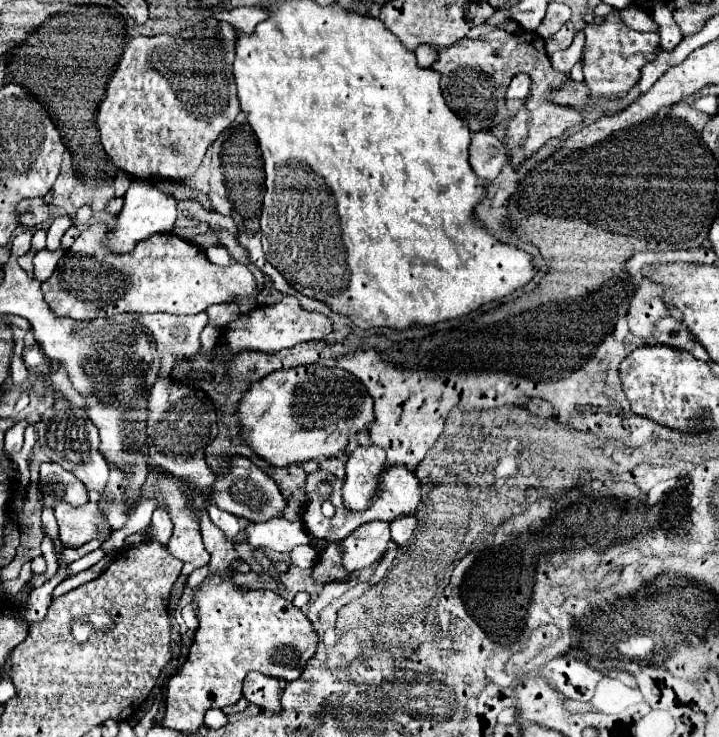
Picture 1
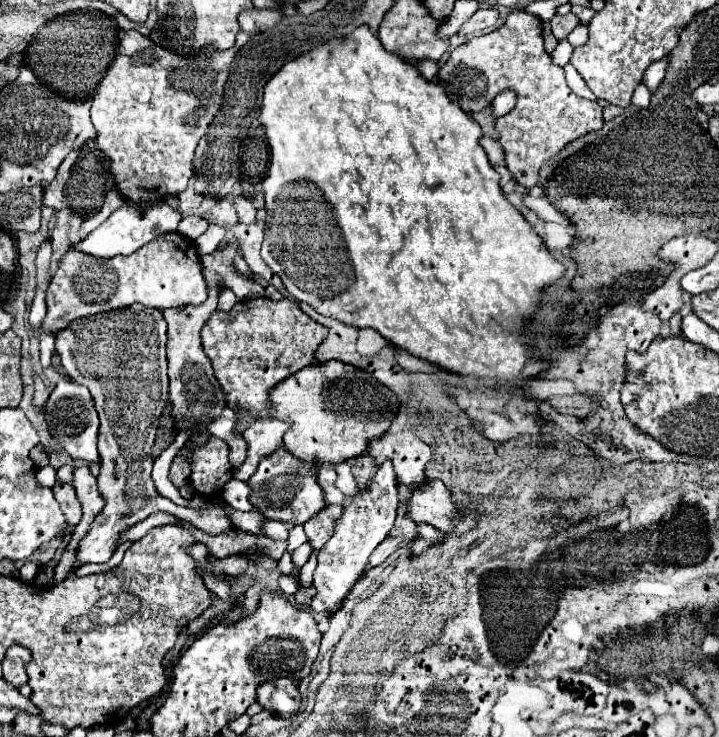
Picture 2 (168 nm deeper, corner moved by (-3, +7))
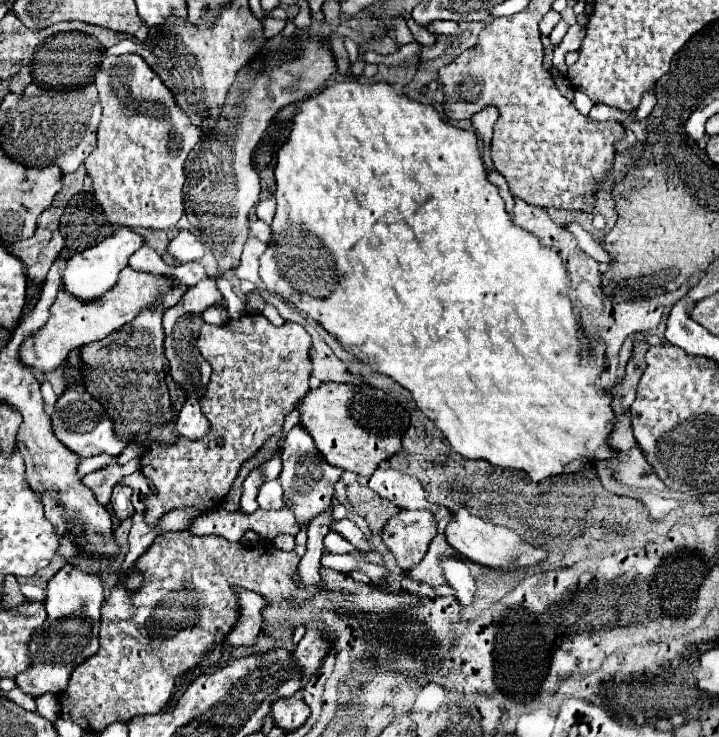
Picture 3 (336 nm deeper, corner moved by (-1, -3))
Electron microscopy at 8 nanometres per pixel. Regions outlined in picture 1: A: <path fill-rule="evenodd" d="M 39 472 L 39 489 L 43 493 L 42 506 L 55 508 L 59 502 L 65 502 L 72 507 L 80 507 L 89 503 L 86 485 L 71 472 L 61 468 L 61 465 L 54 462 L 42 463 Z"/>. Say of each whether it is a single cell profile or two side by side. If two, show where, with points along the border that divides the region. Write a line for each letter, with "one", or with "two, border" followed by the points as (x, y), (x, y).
A: one

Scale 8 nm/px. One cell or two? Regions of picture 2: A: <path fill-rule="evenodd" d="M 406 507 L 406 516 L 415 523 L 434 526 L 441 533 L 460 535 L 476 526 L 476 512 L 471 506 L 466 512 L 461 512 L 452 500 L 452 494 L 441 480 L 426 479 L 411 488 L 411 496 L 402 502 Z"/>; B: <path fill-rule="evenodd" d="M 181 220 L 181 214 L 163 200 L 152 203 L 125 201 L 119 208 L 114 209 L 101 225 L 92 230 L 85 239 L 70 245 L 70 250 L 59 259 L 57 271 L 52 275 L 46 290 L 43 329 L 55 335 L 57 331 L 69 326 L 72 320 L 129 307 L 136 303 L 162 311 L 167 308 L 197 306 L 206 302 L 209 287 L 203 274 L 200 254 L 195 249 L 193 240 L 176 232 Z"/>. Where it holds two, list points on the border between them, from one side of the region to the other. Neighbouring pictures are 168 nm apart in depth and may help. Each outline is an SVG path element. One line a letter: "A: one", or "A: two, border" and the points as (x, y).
A: one
B: two, border (175, 232), (162, 233), (126, 255), (98, 257), (79, 249), (70, 249)

